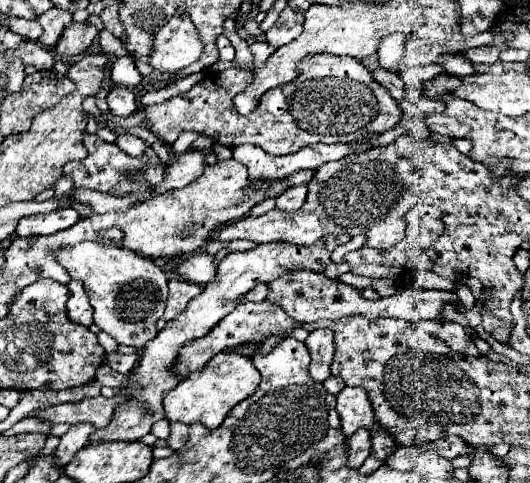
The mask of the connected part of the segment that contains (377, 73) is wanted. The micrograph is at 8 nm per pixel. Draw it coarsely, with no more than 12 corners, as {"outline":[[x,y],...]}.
{"outline":[[378,56],[364,60],[372,78],[398,102],[404,98],[404,82],[378,66]]}

